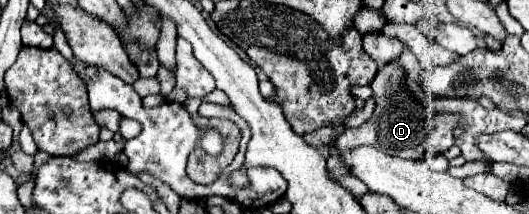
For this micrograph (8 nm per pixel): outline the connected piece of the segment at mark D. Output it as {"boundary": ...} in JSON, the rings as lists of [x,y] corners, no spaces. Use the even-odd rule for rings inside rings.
{"boundary":[[[398,60],[386,62],[382,68],[378,68],[378,72],[370,84],[372,92],[374,92],[372,100],[376,102],[376,108],[374,108],[368,122],[364,122],[358,128],[346,128],[340,133],[337,133],[335,128],[331,126],[320,128],[305,134],[304,139],[310,146],[316,148],[326,160],[329,155],[322,146],[332,140],[338,142],[338,146],[342,146],[342,150],[350,148],[350,146],[368,144],[368,146],[374,146],[374,148],[378,148],[390,156],[398,156],[398,158],[414,158],[414,160],[426,158],[426,160],[430,160],[436,154],[444,154],[454,144],[452,130],[464,122],[462,114],[460,112],[440,112],[440,130],[438,130],[434,110],[426,108],[426,104],[422,104],[422,100],[412,98],[412,92],[408,92],[406,80],[408,80],[406,70]]]}

